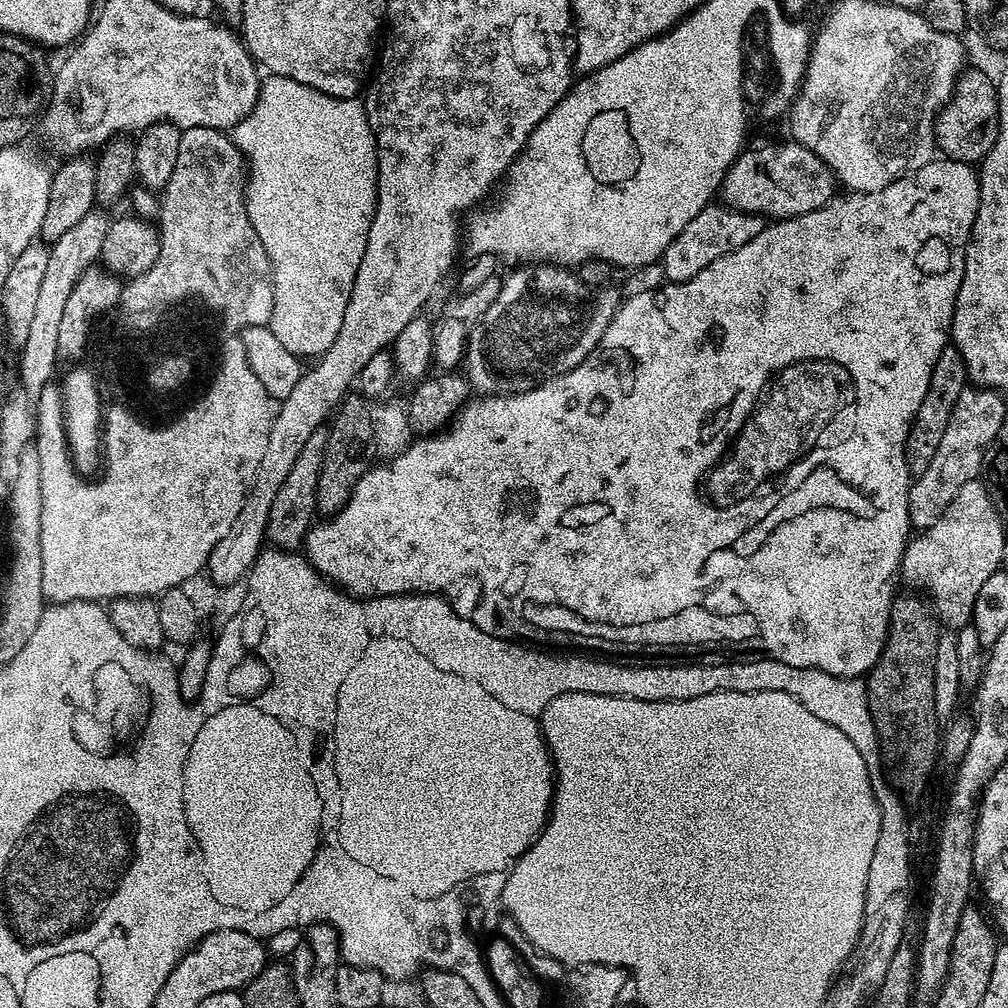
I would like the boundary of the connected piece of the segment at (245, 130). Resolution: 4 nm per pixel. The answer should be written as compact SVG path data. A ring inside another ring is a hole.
M265 75L260 81L260 93L254 110L246 118L242 118L230 129L232 141L246 161L246 203L248 217L262 238L262 246L266 246L266 254L272 267L274 282L274 314L271 330L277 335L279 342L288 351L299 358L319 358L324 351L331 348L334 338L338 338L338 330L342 330L342 314L346 314L346 306L350 302L350 290L354 286L354 278L358 274L358 266L362 262L362 254L366 250L366 242L370 234L370 222L376 212L376 179L378 178L378 162L376 161L376 139L370 130L368 115L359 99L339 100L330 94L322 94L302 82L294 82L294 78Z

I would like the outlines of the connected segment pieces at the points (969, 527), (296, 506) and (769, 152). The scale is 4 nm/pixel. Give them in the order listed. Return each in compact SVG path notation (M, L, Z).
M977 478L966 482L966 486L954 494L954 502L946 506L946 514L942 514L934 526L909 539L900 563L902 580L904 576L912 587L909 589L926 594L941 625L952 630L969 627L978 590L982 590L986 578L1001 571L1003 565L1000 563L1004 560L1004 524L982 481Z
M318 430L314 434L310 434L310 438L302 447L302 452L295 459L294 466L291 467L290 474L287 475L282 486L279 487L274 504L270 509L266 539L269 545L285 550L296 550L303 545L304 537L307 536L309 528L313 527L318 516L316 507L318 478L322 474L322 462L327 445L327 431Z
M795 142L787 143L764 144L761 148L749 147L741 152L724 179L723 203L740 212L777 221L810 214L810 210L818 210L833 199L834 177L822 158L815 156L806 146Z

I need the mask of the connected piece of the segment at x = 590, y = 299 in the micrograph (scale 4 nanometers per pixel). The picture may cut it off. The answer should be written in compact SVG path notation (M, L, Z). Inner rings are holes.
M529 264L527 266L517 267L508 277L503 277L500 293L497 300L493 302L481 321L472 329L468 338L468 348L466 355L466 375L468 383L473 389L477 388L477 393L485 396L494 396L497 394L507 394L510 392L529 392L531 388L536 385L544 383L545 380L551 380L553 376L560 376L563 372L569 372L579 366L582 361L593 352L598 346L598 342L602 338L602 334L606 330L606 326L614 318L614 314L620 309L622 303L622 292L619 287L616 288L591 288L584 280L579 280L575 276L575 271L569 270L564 266L557 266L555 264Z

